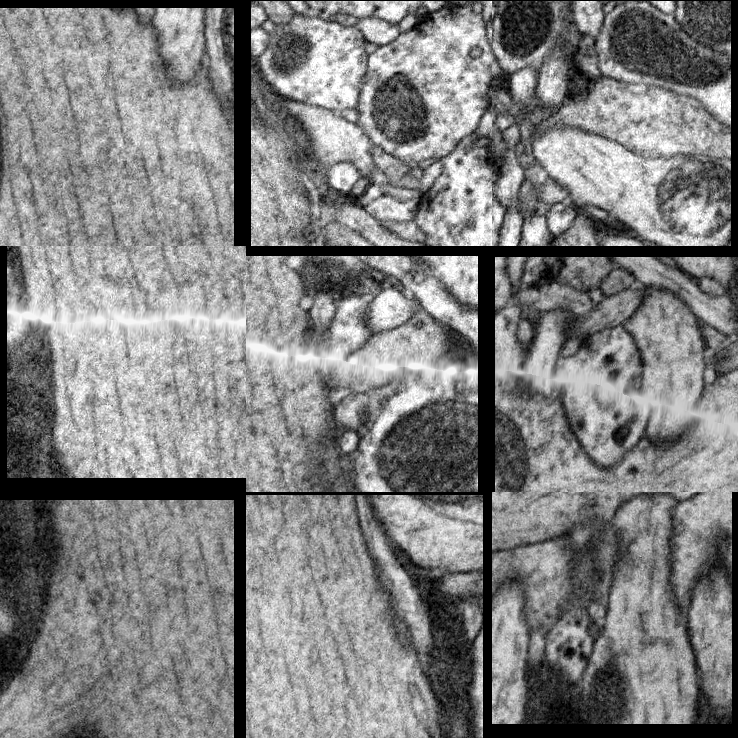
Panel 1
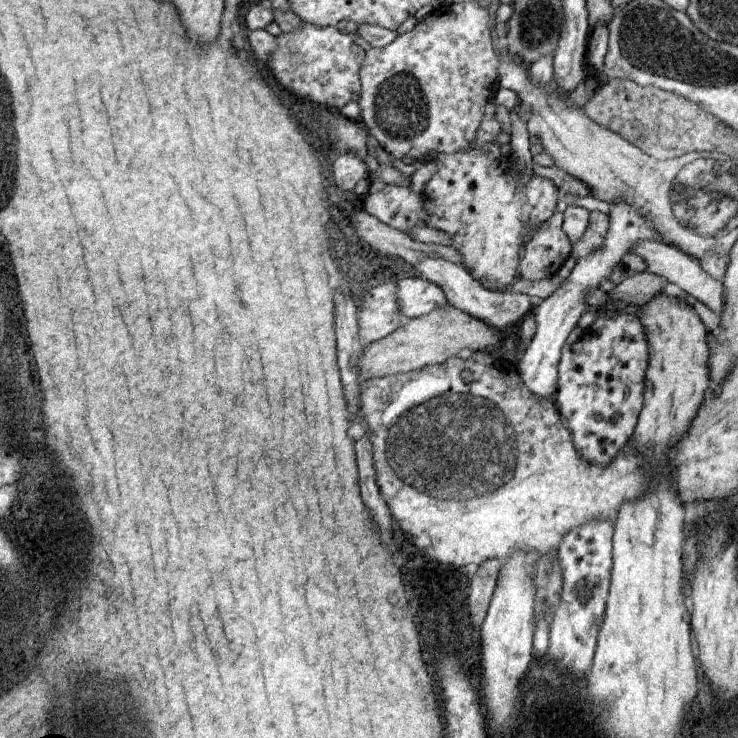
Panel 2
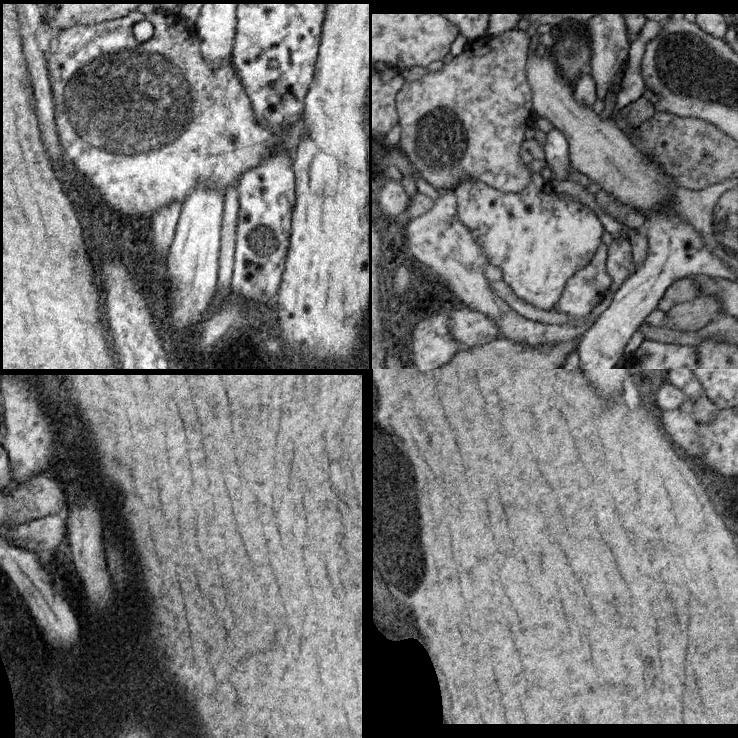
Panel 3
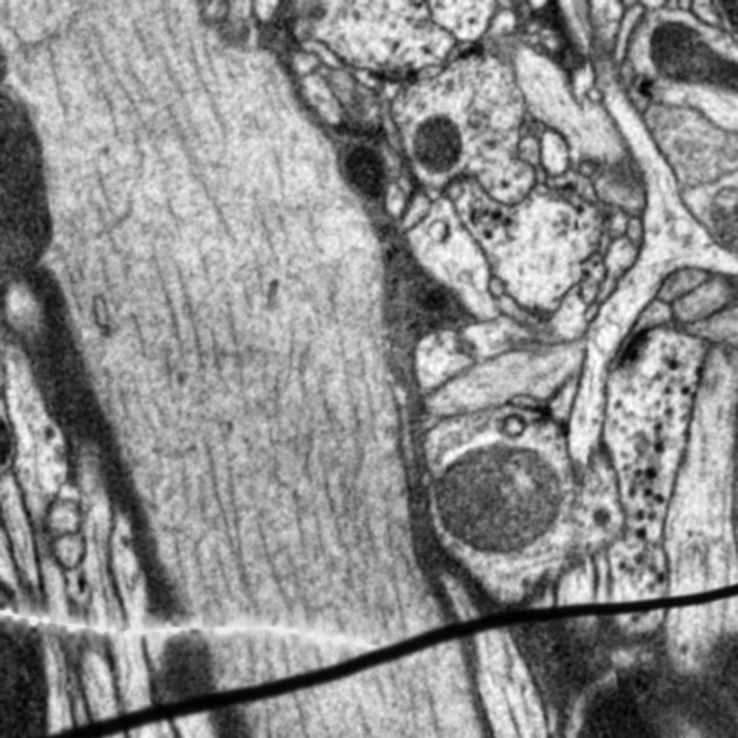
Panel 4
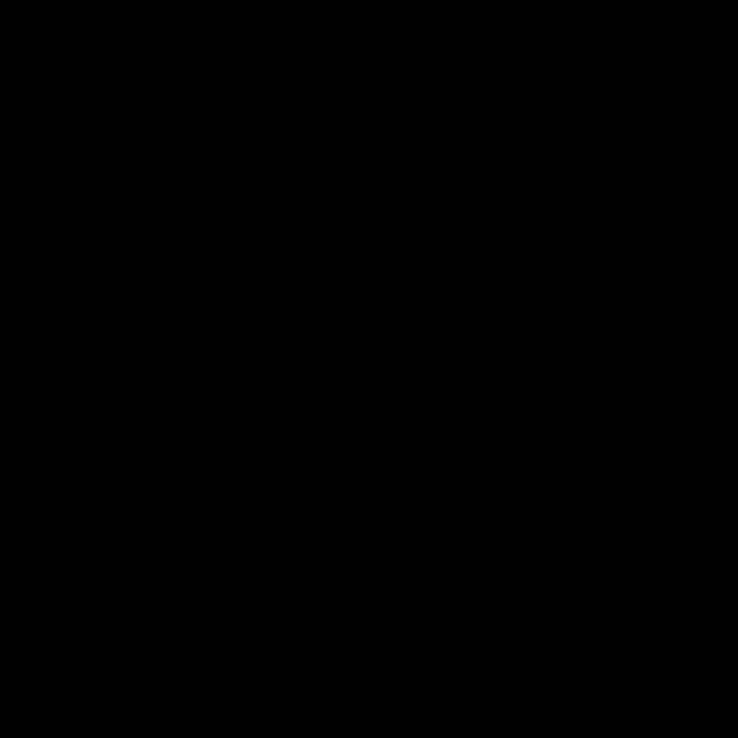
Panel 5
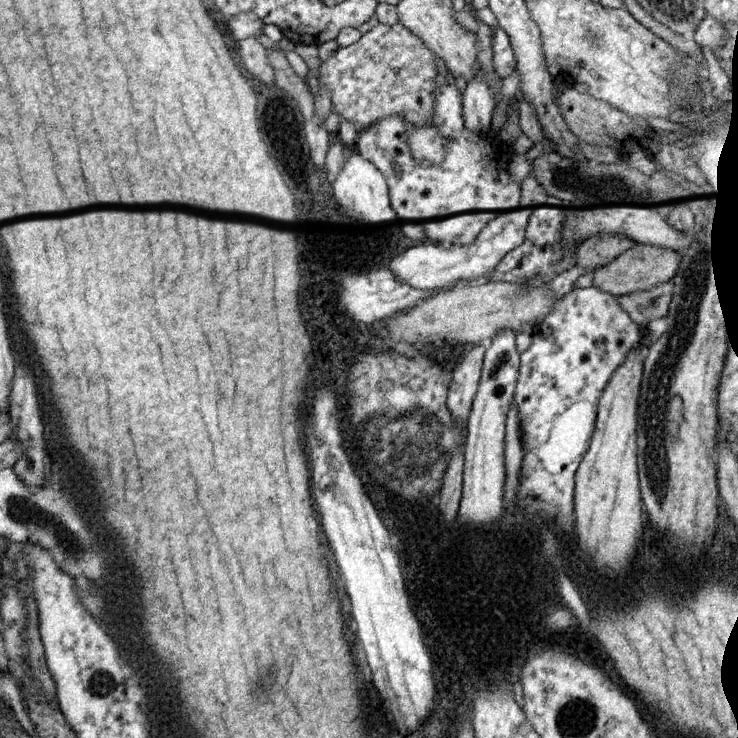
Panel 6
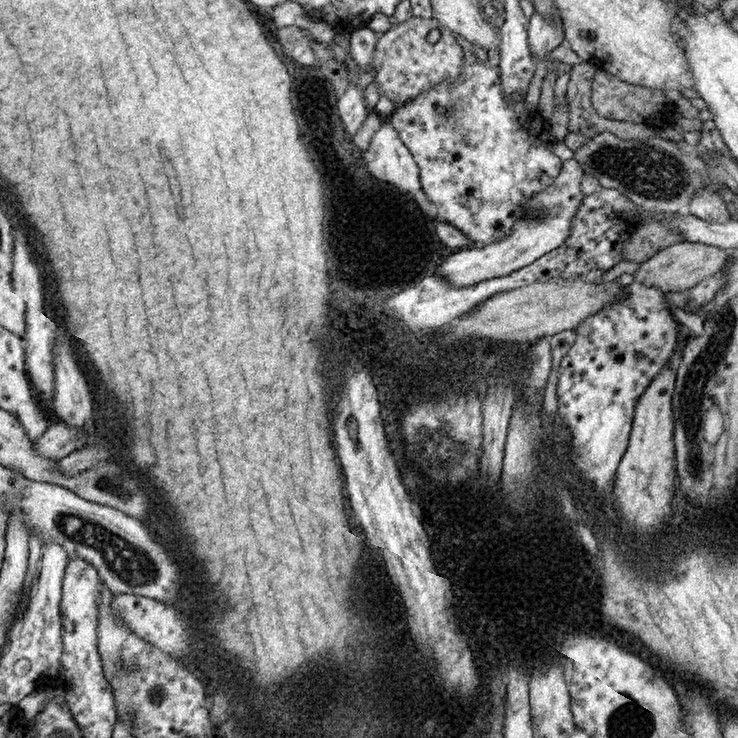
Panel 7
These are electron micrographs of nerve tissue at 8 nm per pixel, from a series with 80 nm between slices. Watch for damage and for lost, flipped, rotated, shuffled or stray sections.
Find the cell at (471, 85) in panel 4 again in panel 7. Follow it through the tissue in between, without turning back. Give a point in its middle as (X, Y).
(405, 65)

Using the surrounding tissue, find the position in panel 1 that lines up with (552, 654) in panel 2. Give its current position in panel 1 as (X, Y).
(551, 640)

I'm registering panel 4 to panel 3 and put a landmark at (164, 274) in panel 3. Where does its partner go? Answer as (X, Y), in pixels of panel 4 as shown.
(542, 638)

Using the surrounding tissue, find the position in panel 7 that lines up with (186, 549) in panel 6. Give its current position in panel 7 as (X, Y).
(240, 563)

